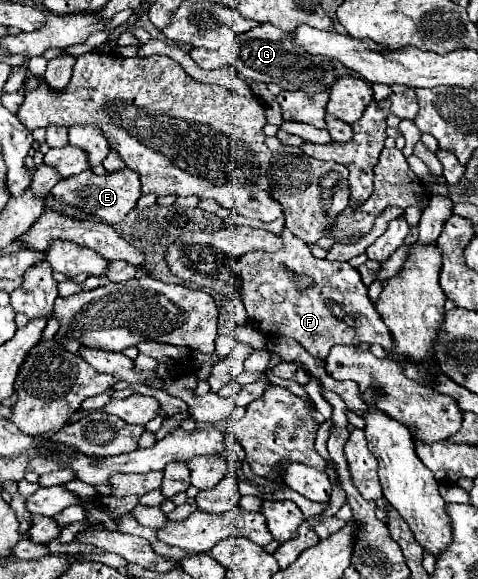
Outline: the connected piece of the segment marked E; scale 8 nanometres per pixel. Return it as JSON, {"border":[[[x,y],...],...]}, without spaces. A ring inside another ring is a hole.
{"border":[[[123,168],[113,174],[105,174],[105,176],[97,176],[91,170],[85,170],[77,176],[69,176],[69,178],[59,180],[51,188],[51,196],[63,204],[69,204],[73,208],[79,208],[79,210],[99,218],[101,222],[105,222],[109,226],[115,226],[121,222],[121,218],[127,216],[129,210],[135,208],[135,204],[141,196],[139,186],[141,186],[141,182],[139,182],[137,174],[133,174],[133,170],[129,170],[129,168]]]}

